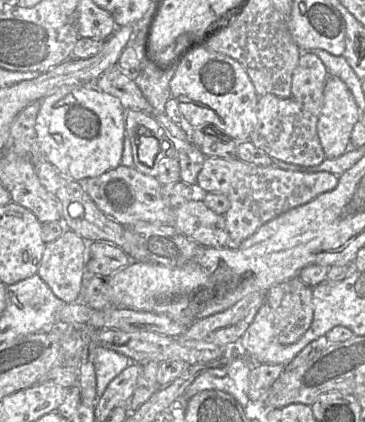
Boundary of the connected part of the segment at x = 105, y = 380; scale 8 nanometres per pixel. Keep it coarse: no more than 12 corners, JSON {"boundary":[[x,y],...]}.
{"boundary":[[98,346],[95,353],[96,406],[109,383],[132,361]]}

